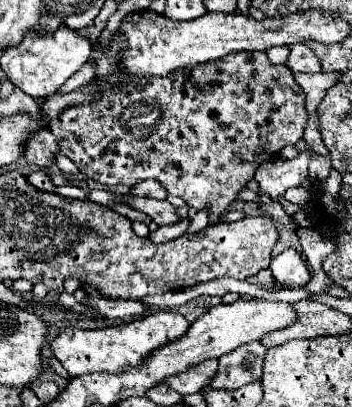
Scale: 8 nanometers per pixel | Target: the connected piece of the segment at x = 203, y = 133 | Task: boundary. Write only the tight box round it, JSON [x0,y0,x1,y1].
[49,30,307,225]

